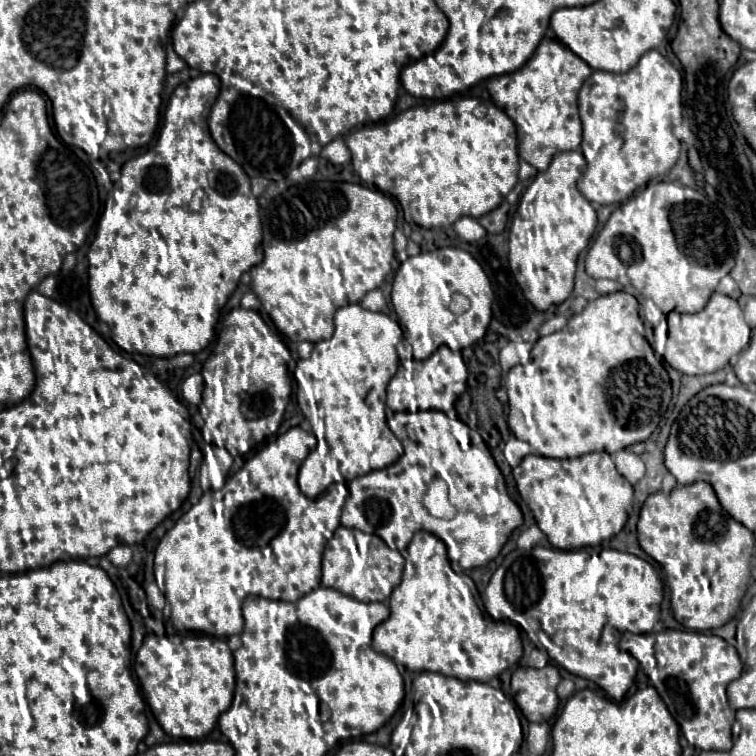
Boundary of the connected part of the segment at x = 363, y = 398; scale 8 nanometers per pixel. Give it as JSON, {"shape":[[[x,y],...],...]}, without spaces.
{"shape":[[[358,303],[340,307],[334,315],[334,325],[336,331],[332,339],[316,343],[310,359],[300,359],[294,370],[294,378],[298,385],[297,407],[310,421],[312,433],[317,439],[316,449],[304,459],[298,475],[298,485],[306,497],[318,497],[326,491],[328,485],[345,482],[345,479],[352,481],[354,477],[366,475],[372,469],[390,465],[402,455],[402,443],[388,429],[385,405],[388,381],[398,369],[396,345],[402,339],[400,325],[384,313],[372,313]]]}

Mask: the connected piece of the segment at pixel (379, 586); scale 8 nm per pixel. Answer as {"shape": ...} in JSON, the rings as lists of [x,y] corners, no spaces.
{"shape":[[[340,525],[324,549],[321,584],[358,601],[386,601],[392,589],[400,583],[402,569],[404,557],[390,549],[378,535]]]}

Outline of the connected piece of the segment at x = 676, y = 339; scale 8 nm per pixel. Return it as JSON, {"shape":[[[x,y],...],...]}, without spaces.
{"shape":[[[622,285],[623,290],[636,297],[639,303],[639,314],[645,327],[645,338],[650,343],[656,356],[672,365],[676,371],[686,375],[706,375],[714,373],[728,365],[750,341],[750,327],[744,321],[744,313],[738,303],[726,295],[714,293],[708,305],[700,313],[664,313],[664,321],[654,329],[654,325],[644,317],[644,303],[650,297],[644,297],[632,285]]]}

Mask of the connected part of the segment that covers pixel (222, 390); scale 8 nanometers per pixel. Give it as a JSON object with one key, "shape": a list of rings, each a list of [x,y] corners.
{"shape":[[[242,307],[232,309],[222,323],[217,340],[212,355],[202,367],[204,392],[198,407],[204,420],[201,431],[206,442],[202,447],[203,460],[198,471],[199,484],[204,492],[221,489],[233,457],[246,455],[252,445],[270,435],[266,425],[266,415],[270,411],[278,423],[283,421],[292,391],[286,365],[291,358],[290,350],[256,311]]]}

